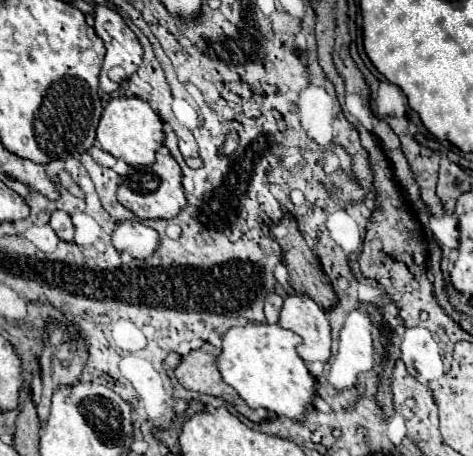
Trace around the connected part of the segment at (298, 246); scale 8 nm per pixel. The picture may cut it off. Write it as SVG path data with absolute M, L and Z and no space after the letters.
M285 215L279 225L285 227L285 235L277 239L285 251L285 265L291 275L291 287L299 295L311 297L321 309L333 309L337 303L337 295L325 273L321 273L313 265L313 253L309 251L301 231L297 229L297 223L291 215Z

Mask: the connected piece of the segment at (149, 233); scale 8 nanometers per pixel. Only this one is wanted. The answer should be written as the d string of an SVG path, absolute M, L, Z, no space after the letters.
M123 221L113 231L113 245L135 259L147 259L159 247L159 233L139 221Z

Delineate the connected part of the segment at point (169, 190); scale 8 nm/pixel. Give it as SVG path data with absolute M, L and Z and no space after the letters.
M163 147L157 151L157 161L153 165L127 169L127 175L123 177L117 191L117 199L123 207L133 211L141 219L173 219L187 203L181 179L183 179L183 173L179 163L171 157L169 149Z

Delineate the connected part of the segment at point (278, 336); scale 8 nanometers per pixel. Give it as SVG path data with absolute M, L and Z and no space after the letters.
M247 323L243 327L231 327L223 335L223 353L217 357L217 367L223 381L229 383L251 409L263 407L281 417L303 421L313 407L317 381L295 349L299 343L301 337L281 325Z

